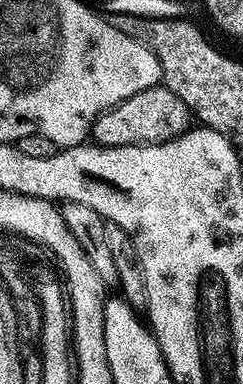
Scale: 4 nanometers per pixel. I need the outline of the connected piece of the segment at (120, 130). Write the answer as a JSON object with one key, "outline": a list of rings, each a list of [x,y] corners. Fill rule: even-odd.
{"outline":[[[165,85],[144,89],[103,111],[92,124],[92,139],[100,147],[129,147],[132,143],[163,143],[191,130],[190,110]]]}

